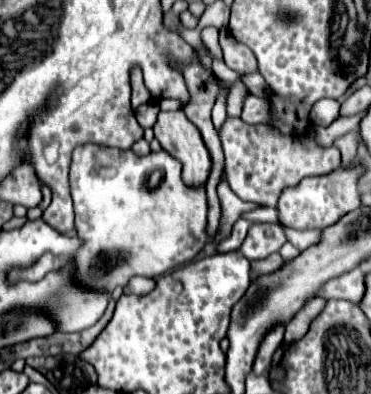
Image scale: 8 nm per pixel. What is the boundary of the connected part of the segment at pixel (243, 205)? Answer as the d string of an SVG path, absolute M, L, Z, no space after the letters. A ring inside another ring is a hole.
M221 177L221 183L217 187L217 193L219 193L219 201L221 201L221 219L219 219L219 227L217 227L217 239L223 241L229 237L231 233L231 227L235 225L235 221L245 213L245 211L251 211L251 209L257 209L257 205L249 203L249 201L241 201L231 189L229 185L225 183L225 179Z

